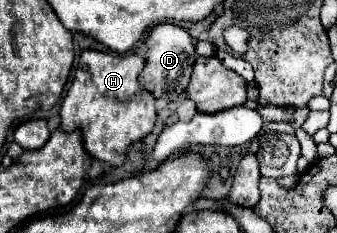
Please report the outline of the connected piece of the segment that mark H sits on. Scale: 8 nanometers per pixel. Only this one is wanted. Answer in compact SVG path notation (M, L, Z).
M84 50L74 74L74 82L62 100L60 128L64 132L82 132L84 150L110 166L122 166L130 144L152 132L156 122L154 96L138 88L138 72L144 58L138 54L110 54Z

